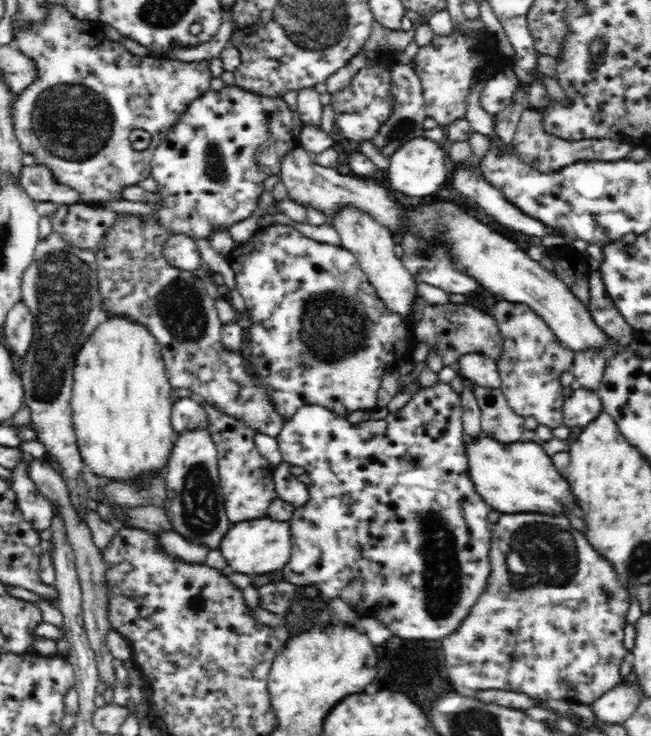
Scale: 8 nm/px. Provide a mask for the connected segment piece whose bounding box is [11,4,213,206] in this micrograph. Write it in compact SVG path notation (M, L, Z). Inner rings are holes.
M51 4L51 16L38 26L24 26L20 28L16 34L13 34L13 45L22 51L24 56L33 59L36 65L36 78L34 82L27 86L11 104L11 121L13 131L19 140L22 152L26 155L32 155L35 163L47 166L58 182L69 186L76 190L80 196L81 203L92 206L104 206L102 202L110 202L113 200L122 200L122 189L127 186L136 186L139 182L146 180L151 176L151 162L154 158L156 148L164 141L166 134L170 132L170 128L179 121L179 118L188 110L192 101L203 96L210 90L210 80L212 80L212 72L210 71L209 60L201 60L196 62L182 62L181 60L170 60L166 56L145 56L134 55L128 51L119 41L111 41L102 31L103 24L98 21L76 19L65 6L57 6ZM132 130L146 130L151 136L151 143L146 150L137 152L132 148L128 136Z

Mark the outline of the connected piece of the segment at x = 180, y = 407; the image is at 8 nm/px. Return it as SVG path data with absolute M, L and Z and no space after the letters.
M182 397L173 403L171 424L178 434L192 427L208 427L210 425L207 413L195 397Z

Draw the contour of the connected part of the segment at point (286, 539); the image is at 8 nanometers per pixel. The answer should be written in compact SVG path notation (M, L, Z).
M270 515L235 523L221 540L219 548L227 565L234 572L247 575L276 573L284 569L291 560L291 525L288 519L276 519Z

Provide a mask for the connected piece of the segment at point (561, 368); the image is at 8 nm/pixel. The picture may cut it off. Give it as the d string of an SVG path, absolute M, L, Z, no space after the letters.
M502 299L491 306L487 312L498 319L498 327L504 338L503 356L496 362L501 379L500 390L504 393L507 403L516 414L522 417L534 417L540 425L546 425L553 429L562 426L563 404L566 396L562 393L565 387L562 386L560 377L566 370L571 371L573 368L574 352L567 349L545 322L526 305Z

